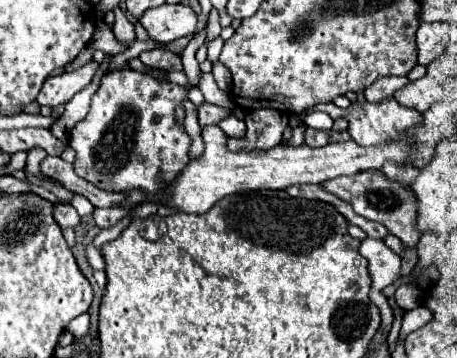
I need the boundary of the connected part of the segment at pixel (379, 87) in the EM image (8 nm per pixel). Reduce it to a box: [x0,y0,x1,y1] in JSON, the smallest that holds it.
[365,77,409,103]

